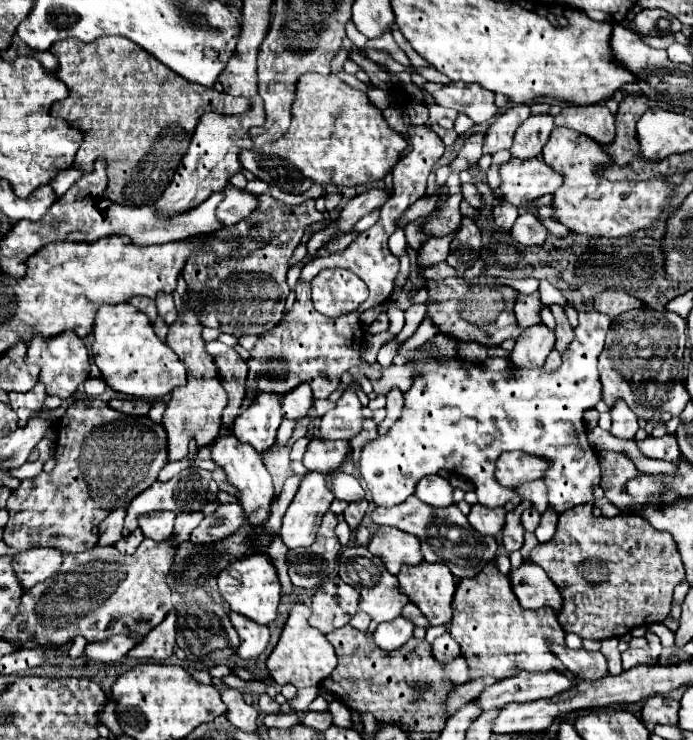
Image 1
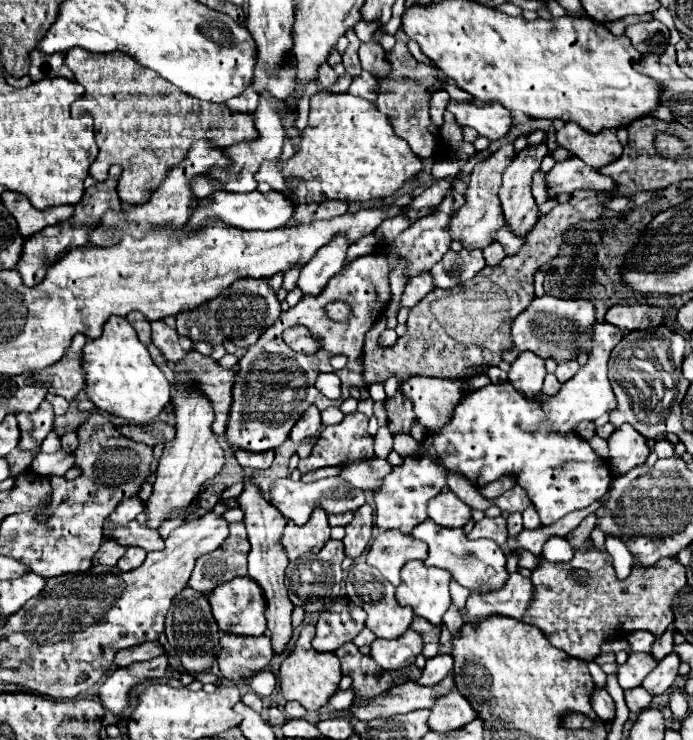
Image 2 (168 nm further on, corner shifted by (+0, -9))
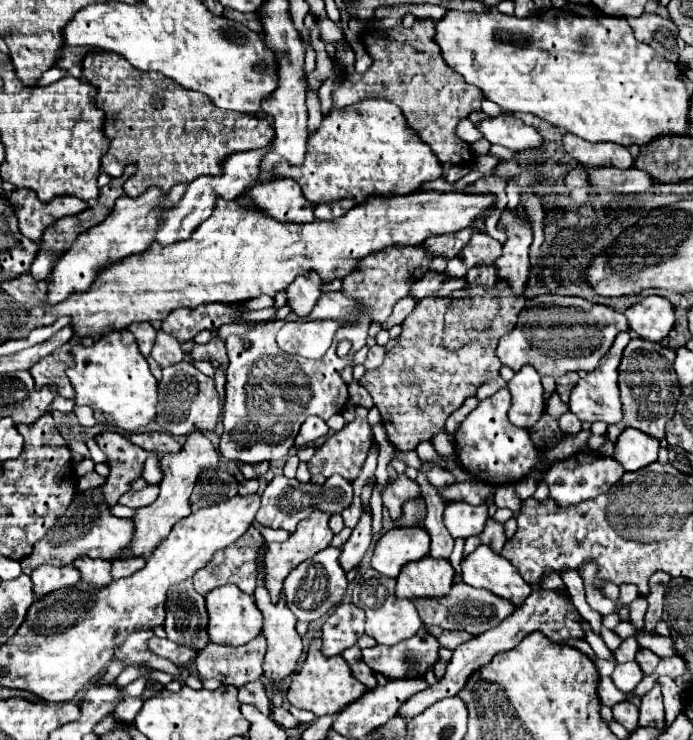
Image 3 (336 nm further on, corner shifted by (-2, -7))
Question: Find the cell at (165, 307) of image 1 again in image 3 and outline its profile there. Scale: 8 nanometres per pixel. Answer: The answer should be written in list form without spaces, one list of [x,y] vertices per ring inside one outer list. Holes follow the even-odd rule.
[[[165,330],[157,332],[157,340],[155,346],[151,350],[151,356],[155,358],[155,362],[165,368],[171,364],[177,364],[183,360],[183,352],[181,352],[181,344],[177,342],[177,338],[173,334],[167,334]]]

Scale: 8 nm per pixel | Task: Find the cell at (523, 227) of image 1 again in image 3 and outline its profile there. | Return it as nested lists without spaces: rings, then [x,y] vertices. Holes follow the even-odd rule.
[[[473,232],[471,242],[453,260],[449,260],[445,270],[453,276],[465,276],[467,270],[477,264],[493,264],[501,256],[501,250],[503,244],[493,240],[489,234]]]

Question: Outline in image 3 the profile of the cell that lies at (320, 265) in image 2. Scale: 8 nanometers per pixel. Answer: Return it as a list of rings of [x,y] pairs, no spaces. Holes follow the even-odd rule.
[[[313,270],[305,276],[297,276],[295,282],[289,284],[289,288],[287,288],[287,302],[289,302],[291,310],[295,314],[299,314],[301,318],[305,318],[317,304],[319,296],[321,296],[321,286],[323,286],[321,278]]]

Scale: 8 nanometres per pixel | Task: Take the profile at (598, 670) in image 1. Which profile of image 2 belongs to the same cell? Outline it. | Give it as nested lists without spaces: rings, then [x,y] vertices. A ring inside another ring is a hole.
[[[595,690],[591,696],[591,704],[603,722],[615,720],[615,702],[607,690]]]

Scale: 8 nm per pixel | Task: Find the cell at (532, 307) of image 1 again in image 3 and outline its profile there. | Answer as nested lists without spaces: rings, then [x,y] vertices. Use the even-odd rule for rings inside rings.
[[[535,296],[529,300],[527,308],[519,314],[517,326],[499,340],[495,352],[497,352],[497,358],[505,366],[519,370],[523,364],[531,364],[537,368],[537,372],[541,376],[545,376],[545,374],[561,376],[571,370],[589,372],[589,370],[597,368],[599,360],[607,354],[607,348],[613,344],[615,334],[619,334],[621,330],[627,330],[627,318],[623,314],[613,312],[613,308],[609,308],[609,306],[593,304],[579,296]]]

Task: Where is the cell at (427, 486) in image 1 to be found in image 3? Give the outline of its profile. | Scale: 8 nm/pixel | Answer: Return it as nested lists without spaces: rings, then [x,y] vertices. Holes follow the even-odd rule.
[[[463,500],[447,502],[443,512],[443,522],[453,538],[469,538],[473,534],[479,534],[487,518],[487,504],[471,506]]]

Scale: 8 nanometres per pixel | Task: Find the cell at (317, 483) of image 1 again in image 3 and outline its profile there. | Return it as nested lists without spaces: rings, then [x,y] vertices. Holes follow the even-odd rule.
[[[313,514],[305,524],[299,524],[297,530],[285,542],[271,542],[265,554],[267,564],[267,586],[273,602],[277,602],[277,594],[283,588],[283,580],[289,570],[299,566],[303,560],[313,558],[319,550],[331,544],[333,532],[327,526],[327,514]]]

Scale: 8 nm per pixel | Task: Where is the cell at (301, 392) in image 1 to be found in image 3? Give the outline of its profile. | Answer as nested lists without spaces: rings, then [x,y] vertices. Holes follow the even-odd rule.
[[[309,416],[301,424],[301,430],[299,430],[297,438],[295,438],[295,446],[305,446],[305,444],[309,444],[309,442],[321,438],[321,436],[327,436],[327,432],[329,432],[329,426],[327,426],[327,422],[323,418]]]

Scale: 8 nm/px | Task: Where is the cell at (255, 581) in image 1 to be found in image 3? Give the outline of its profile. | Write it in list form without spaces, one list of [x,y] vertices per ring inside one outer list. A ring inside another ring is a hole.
[[[227,584],[227,586],[215,588],[205,596],[205,600],[207,600],[207,610],[209,610],[209,636],[213,642],[241,646],[261,634],[263,614],[257,610],[253,598],[245,594],[243,590],[239,590],[237,586]]]

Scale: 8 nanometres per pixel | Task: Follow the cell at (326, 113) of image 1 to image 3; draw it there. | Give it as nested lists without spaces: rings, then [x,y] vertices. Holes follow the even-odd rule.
[[[365,98],[347,108],[331,108],[321,126],[307,140],[307,156],[301,166],[281,162],[275,170],[281,178],[299,182],[311,204],[351,198],[357,204],[369,196],[399,196],[415,192],[423,182],[443,174],[431,148],[409,130],[401,110],[385,100]]]

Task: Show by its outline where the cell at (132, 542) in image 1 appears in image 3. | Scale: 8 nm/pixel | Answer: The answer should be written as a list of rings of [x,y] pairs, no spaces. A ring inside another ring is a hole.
[[[137,556],[137,558],[119,558],[119,560],[113,562],[113,570],[111,570],[113,578],[117,580],[121,576],[129,576],[129,574],[141,570],[145,566],[145,562],[147,560],[143,556]]]

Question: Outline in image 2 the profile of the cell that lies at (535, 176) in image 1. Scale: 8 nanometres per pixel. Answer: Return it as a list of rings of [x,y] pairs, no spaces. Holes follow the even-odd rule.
[[[569,158],[557,162],[549,174],[545,174],[549,192],[575,192],[575,190],[595,190],[595,192],[613,192],[617,184],[597,172],[595,168],[583,164],[579,158]]]

